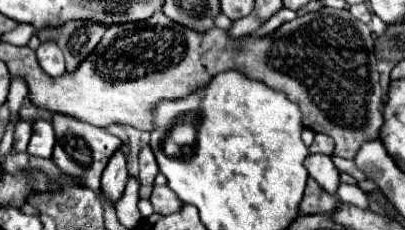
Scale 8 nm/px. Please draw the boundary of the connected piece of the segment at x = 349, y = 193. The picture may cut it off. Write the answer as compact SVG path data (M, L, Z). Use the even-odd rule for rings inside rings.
M342 183L338 187L338 199L342 203L354 203L356 207L368 207L368 201L366 201L366 193L362 189L358 189L356 185L348 185L348 183Z

